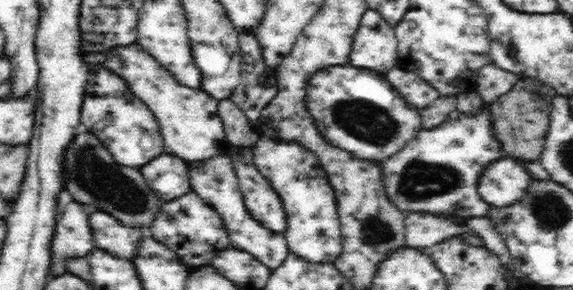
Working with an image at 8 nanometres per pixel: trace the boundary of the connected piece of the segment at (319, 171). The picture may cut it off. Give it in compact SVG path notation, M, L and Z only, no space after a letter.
M266 136L251 147L257 169L280 196L288 216L283 236L289 252L310 263L333 263L343 250L340 220L333 187L313 151L299 142L274 141Z

